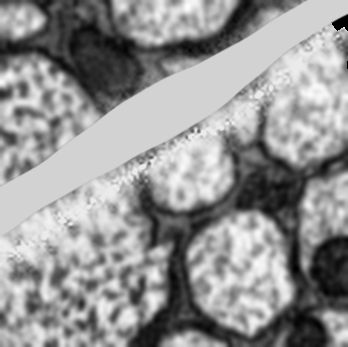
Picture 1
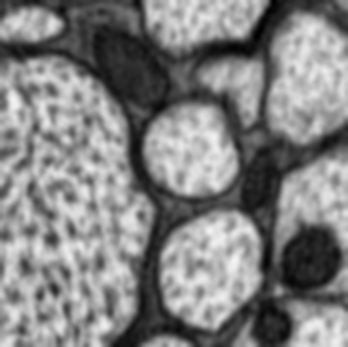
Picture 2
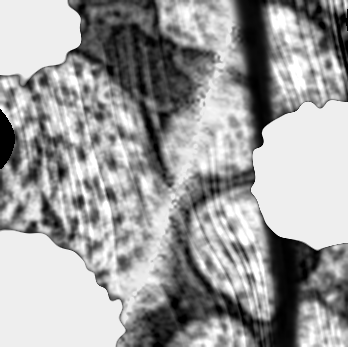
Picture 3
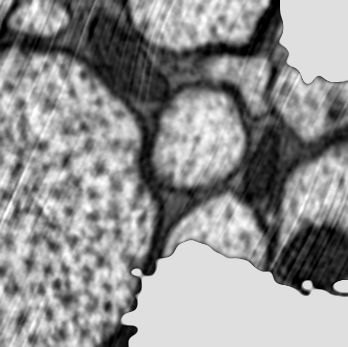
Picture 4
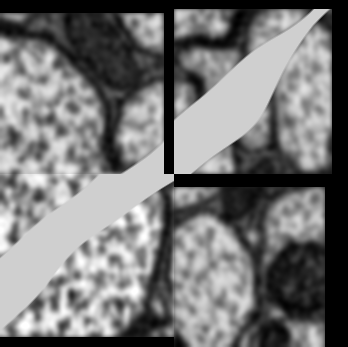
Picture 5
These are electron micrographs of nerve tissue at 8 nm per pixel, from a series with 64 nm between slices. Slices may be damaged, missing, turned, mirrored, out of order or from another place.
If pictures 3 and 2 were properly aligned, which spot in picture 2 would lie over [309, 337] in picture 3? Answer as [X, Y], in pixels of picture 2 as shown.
[334, 340]

